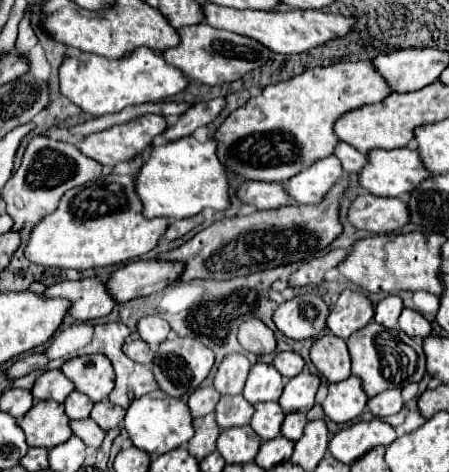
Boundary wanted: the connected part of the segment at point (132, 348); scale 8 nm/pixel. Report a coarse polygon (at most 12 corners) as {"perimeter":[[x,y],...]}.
{"perimeter":[[141,339],[127,341],[123,353],[137,363],[151,363],[151,347]]}

